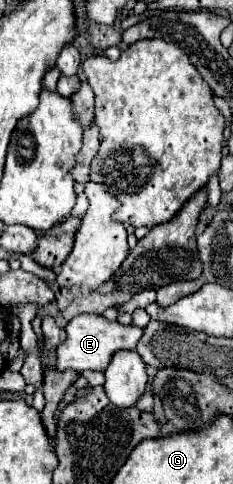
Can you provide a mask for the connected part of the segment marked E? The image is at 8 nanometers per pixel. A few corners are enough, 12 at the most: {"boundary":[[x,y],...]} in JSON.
{"boundary":[[78,315],[56,349],[58,371],[106,371],[144,329]]}

